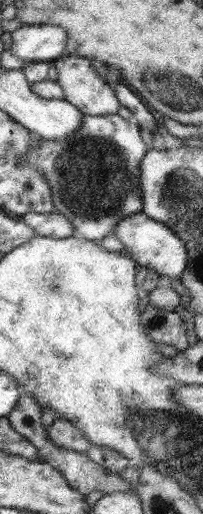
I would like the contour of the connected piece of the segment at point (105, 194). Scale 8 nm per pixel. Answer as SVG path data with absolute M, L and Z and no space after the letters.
M116 113L84 115L81 128L69 138L41 140L31 135L31 139L33 144L19 163L41 171L51 191L54 212L69 220L83 238L97 242L120 219L141 213L139 163L149 146L133 121L123 120Z

